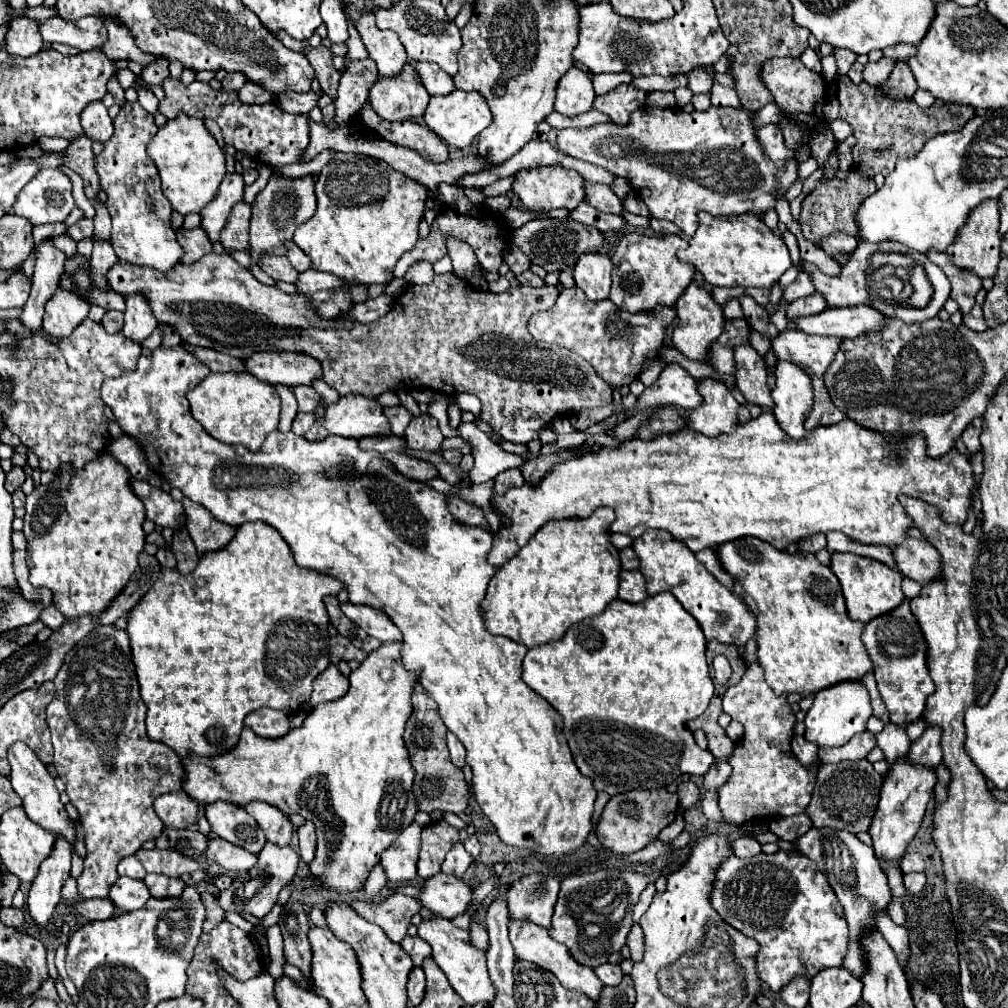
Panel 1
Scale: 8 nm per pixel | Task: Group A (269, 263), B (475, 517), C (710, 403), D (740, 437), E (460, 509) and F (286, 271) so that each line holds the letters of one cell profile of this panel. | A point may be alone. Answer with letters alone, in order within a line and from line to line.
A F
B E
C
D

